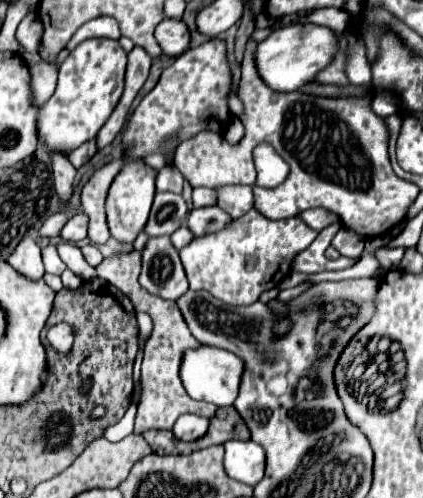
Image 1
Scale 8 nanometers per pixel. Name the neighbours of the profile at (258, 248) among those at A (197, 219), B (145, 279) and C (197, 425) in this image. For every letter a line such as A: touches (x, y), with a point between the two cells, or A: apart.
A: touches (209, 233)
B: touches (184, 269)
C: apart

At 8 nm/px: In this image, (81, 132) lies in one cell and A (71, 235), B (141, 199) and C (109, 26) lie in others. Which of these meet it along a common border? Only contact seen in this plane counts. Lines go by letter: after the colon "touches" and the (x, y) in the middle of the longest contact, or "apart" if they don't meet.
A: apart
B: apart
C: touches (95, 37)

